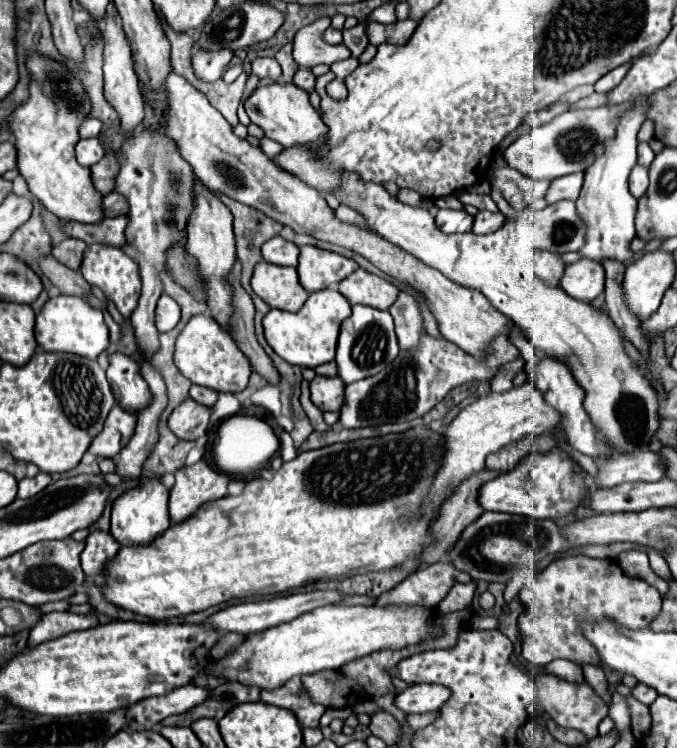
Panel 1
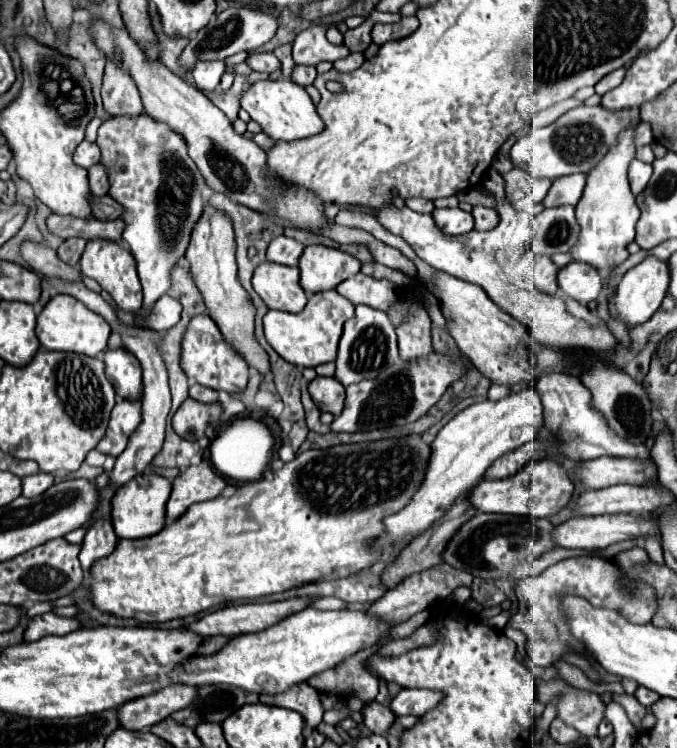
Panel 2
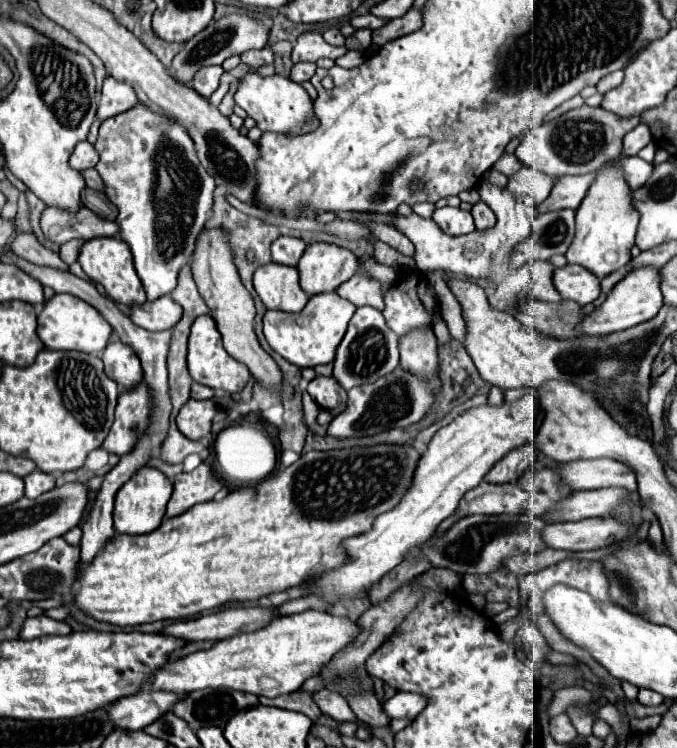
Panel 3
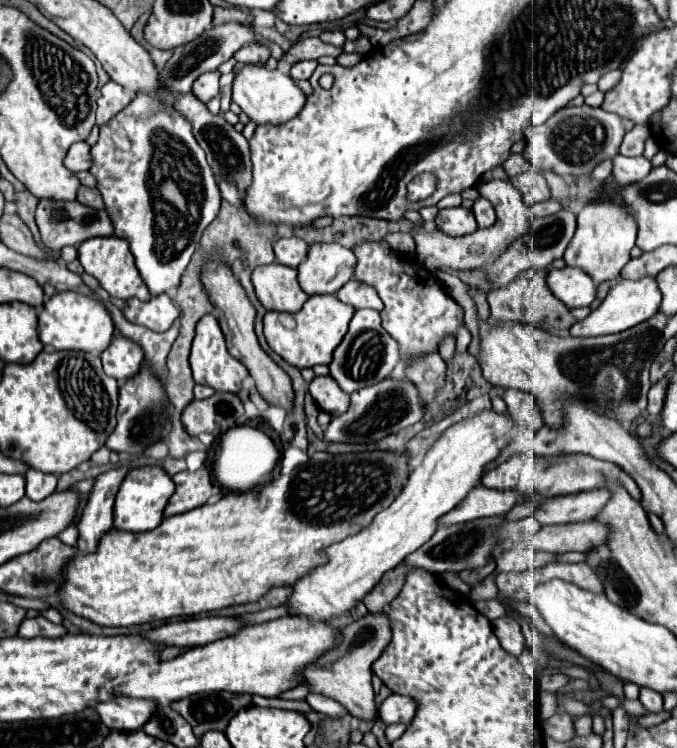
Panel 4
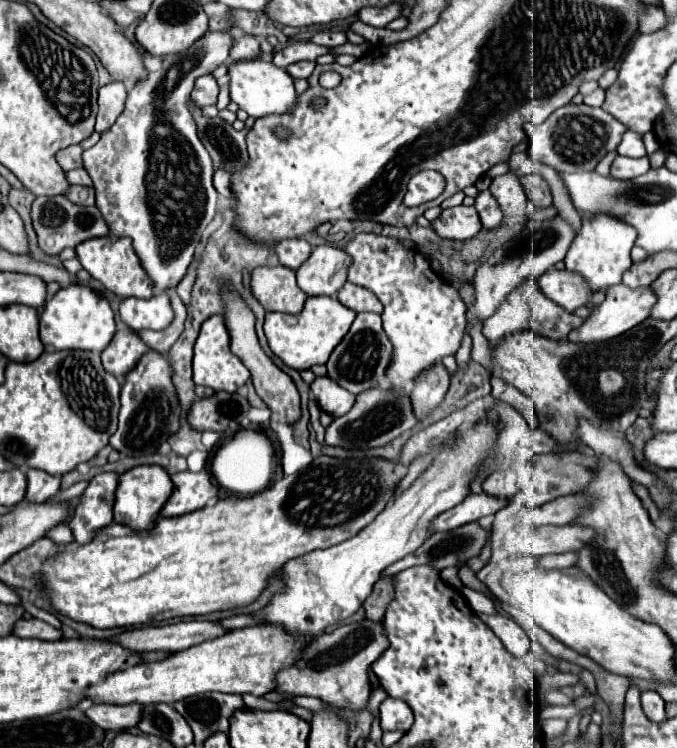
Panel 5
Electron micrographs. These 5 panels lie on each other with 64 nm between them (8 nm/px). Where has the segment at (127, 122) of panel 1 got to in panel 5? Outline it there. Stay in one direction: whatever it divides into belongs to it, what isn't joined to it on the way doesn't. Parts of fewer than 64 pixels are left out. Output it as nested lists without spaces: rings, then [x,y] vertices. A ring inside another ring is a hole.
[[[122,82],[106,84],[100,88],[98,116],[96,116],[96,132],[98,134],[106,132],[116,122],[116,118],[124,110],[124,100],[126,100],[126,86]]]

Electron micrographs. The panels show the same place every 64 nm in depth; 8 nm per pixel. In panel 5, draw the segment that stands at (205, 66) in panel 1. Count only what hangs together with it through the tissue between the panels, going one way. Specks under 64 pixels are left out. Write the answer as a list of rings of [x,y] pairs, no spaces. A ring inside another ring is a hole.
[[[200,76],[196,80],[194,90],[192,90],[192,102],[196,104],[196,108],[204,108],[204,106],[216,104],[216,96],[218,96],[216,80],[212,76]]]

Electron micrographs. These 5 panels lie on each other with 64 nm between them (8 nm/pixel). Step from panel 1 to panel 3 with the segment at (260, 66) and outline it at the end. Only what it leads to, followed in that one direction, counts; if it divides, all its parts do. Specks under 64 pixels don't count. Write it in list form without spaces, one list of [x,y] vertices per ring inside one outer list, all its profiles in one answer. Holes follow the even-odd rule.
[[[266,46],[266,48],[262,48],[262,50],[248,50],[248,52],[242,52],[240,58],[242,58],[244,64],[248,64],[250,68],[256,70],[256,68],[260,68],[260,66],[264,66],[264,64],[274,62],[274,52],[272,52],[270,46]]]

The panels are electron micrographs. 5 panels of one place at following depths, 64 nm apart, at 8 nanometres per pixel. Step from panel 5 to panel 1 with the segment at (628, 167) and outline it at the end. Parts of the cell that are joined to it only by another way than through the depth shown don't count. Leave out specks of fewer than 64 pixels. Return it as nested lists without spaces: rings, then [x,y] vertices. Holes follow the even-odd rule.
[[[634,166],[630,172],[630,192],[634,198],[640,198],[648,188],[648,168]]]

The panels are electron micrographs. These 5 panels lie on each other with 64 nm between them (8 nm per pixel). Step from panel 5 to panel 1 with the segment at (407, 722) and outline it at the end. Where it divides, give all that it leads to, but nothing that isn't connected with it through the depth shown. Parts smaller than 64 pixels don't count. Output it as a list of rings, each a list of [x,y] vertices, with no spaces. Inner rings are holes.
[[[416,684],[408,686],[396,696],[396,706],[404,714],[426,714],[436,712],[450,698],[450,690],[438,684]]]

